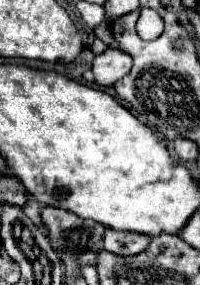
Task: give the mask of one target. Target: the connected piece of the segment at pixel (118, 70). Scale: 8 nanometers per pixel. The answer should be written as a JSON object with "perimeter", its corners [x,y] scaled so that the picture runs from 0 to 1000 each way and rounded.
{"perimeter":[[[545,161],[525,182],[475,196],[455,246],[495,302],[565,302],[655,246],[655,196]]]}

